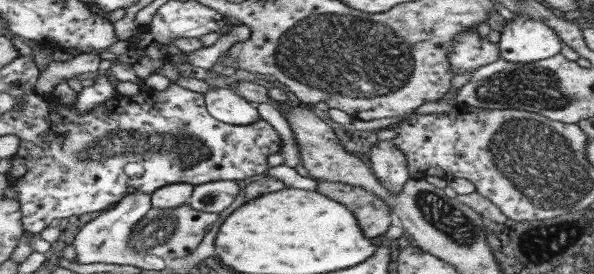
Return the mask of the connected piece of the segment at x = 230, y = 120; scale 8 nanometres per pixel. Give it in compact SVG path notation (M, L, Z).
M217 87L205 94L210 114L221 122L235 126L247 126L261 118L259 110L248 100L242 98L239 93L235 94L233 90Z

